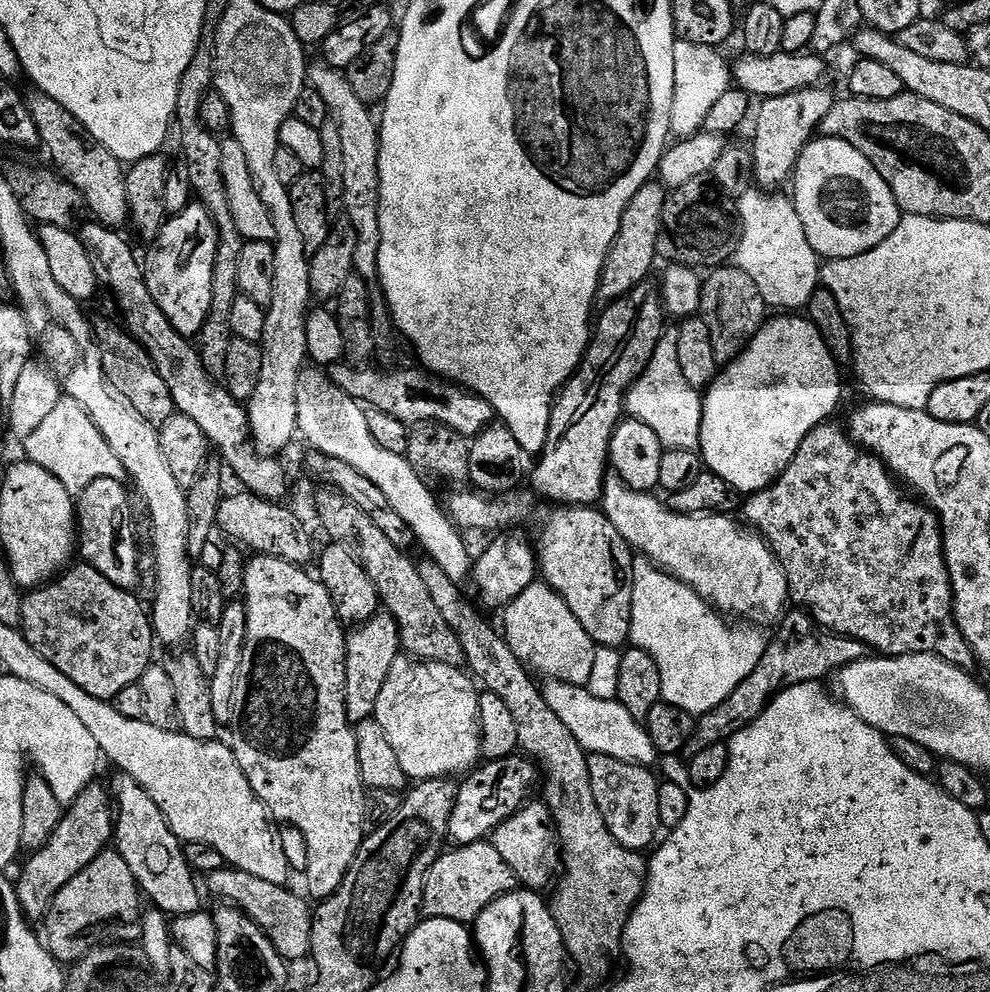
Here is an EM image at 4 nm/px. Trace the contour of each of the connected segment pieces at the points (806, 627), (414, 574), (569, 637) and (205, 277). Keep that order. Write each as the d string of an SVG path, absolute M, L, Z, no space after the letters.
M789 611L779 621L781 624L776 637L768 640L768 649L762 654L758 666L754 666L754 670L737 686L734 694L730 694L726 702L714 706L714 710L697 719L694 734L684 747L685 757L690 758L708 749L709 746L725 743L742 730L746 730L746 726L750 726L750 722L757 720L762 710L766 710L766 706L770 706L772 699L785 688L799 684L815 684L823 681L825 679L823 676L828 676L831 672L832 675L839 673L840 669L854 662L869 659L870 650L862 642L849 636L839 636L836 632L829 632L827 628L819 627L809 612L792 611L796 612Z
M324 486L316 496L316 516L324 527L327 538L333 544L346 546L358 558L362 570L370 574L370 582L380 595L380 603L396 620L400 631L400 647L407 655L418 660L429 660L446 666L463 669L466 665L466 654L462 650L462 642L446 626L446 618L438 614L438 606L434 606L434 598L430 598L430 590L426 590L426 582L422 582L417 561L408 557L403 548L394 546L378 526L363 510L358 510L350 498L346 498L333 488Z
M537 582L526 586L526 590L503 609L502 616L503 638L525 668L544 680L587 685L598 645L586 630L582 630L582 622L570 614L570 606L566 606L564 599L549 584Z
M189 204L182 214L165 220L158 238L151 241L152 253L143 261L144 281L150 290L150 298L158 302L162 314L170 318L170 326L183 336L194 338L210 314L210 302L214 294L214 262L218 254L216 223L210 218L204 205Z

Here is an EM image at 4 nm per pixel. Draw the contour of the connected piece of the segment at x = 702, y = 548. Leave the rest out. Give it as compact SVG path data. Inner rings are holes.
M608 478L604 481L604 495L602 497L602 511L604 515L610 518L610 522L614 522L614 530L618 530L618 534L622 534L622 538L630 547L633 548L641 557L647 558L656 565L657 568L664 572L669 572L676 580L681 580L686 586L690 586L698 593L698 595L706 601L707 604L712 605L717 612L721 614L729 614L733 612L736 616L749 616L749 621L760 622L765 616L766 619L775 621L777 617L785 611L784 603L789 603L790 597L788 595L788 583L786 582L786 574L782 570L782 566L776 561L776 556L769 548L768 543L764 541L761 536L752 531L751 528L745 526L739 519L731 520L728 514L701 514L699 516L679 516L677 512L673 512L667 503L664 504L660 500L655 500L655 495L646 492L635 492L633 488L628 488L624 485L624 481L619 478Z

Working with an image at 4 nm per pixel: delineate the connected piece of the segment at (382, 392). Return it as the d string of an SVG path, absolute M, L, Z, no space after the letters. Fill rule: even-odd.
M352 362L331 365L332 381L350 398L360 401L368 408L383 410L398 418L398 422L415 426L418 424L441 424L466 438L481 436L498 417L494 406L476 392L455 382L449 382L427 370L404 368L401 372L383 372L372 366L357 366Z

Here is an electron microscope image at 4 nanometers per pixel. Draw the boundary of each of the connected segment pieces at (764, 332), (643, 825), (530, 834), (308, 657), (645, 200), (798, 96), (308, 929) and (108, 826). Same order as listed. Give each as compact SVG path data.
M780 314L777 320L769 319L758 330L756 337L744 348L741 354L731 364L727 365L717 375L716 381L713 382L703 393L703 408L701 410L701 444L698 449L701 456L704 457L704 467L709 472L718 474L718 478L722 478L728 483L729 489L733 493L744 492L743 494L751 494L761 492L770 487L776 479L786 470L786 466L790 466L790 462L794 458L794 454L798 454L798 446L802 446L802 442L806 438L806 434L810 434L810 430L814 430L819 424L831 421L832 416L836 412L836 407L840 404L840 395L843 394L844 388L840 385L841 365L831 356L830 350L827 349L826 342L823 341L822 334L812 324L812 321L800 314Z
M606 754L589 755L588 765L590 786L594 786L594 802L598 802L598 810L602 810L602 818L610 834L614 834L616 841L632 852L643 853L644 848L651 849L657 843L656 835L662 832L658 818L658 790L661 781L656 780L653 769L643 764L622 762Z
M529 802L513 816L506 818L502 826L498 826L490 837L490 843L498 854L502 854L502 862L510 866L517 881L525 889L543 893L544 888L551 889L562 868L560 846L556 838L556 824L552 820L550 810L543 802Z
M253 555L244 566L244 594L242 603L248 609L246 614L246 642L242 650L242 666L238 670L238 690L234 694L234 729L236 733L230 739L230 747L237 756L254 794L265 804L272 819L281 825L302 830L306 838L306 854L308 865L302 873L303 879L308 879L307 895L313 901L329 900L336 893L338 886L348 873L348 867L354 862L358 850L362 846L366 835L366 821L368 820L368 805L366 803L366 789L362 782L362 774L358 770L358 746L354 726L348 720L346 706L346 628L338 618L334 602L315 575L312 576L301 565L291 564L273 556Z
M649 182L642 186L642 190L638 190L638 194L634 194L634 198L626 206L620 223L620 235L608 251L604 272L600 275L598 296L601 301L623 300L651 277L648 275L651 274L652 267L658 264L660 233L664 230L664 204L669 195L669 189L663 184Z
M825 86L798 90L794 94L782 94L761 103L756 116L756 144L751 145L756 163L755 183L765 190L776 190L779 184L787 185L793 179L800 151L817 135L822 118L830 114L837 97Z
M231 866L208 874L206 882L209 890L220 899L220 902L227 902L239 908L266 933L270 942L274 942L274 950L278 950L278 954L285 962L300 960L303 956L305 959L311 953L314 912L311 907L308 909L309 901L303 895L300 897L298 893L291 892L291 887L266 882L263 878L256 878Z
M93 782L78 794L78 798L67 805L62 822L58 822L58 830L50 838L45 848L37 848L31 853L32 856L24 864L20 877L15 877L14 887L16 897L20 903L20 911L32 922L43 921L47 916L58 890L70 882L98 854L102 854L114 840L114 801L109 789Z

